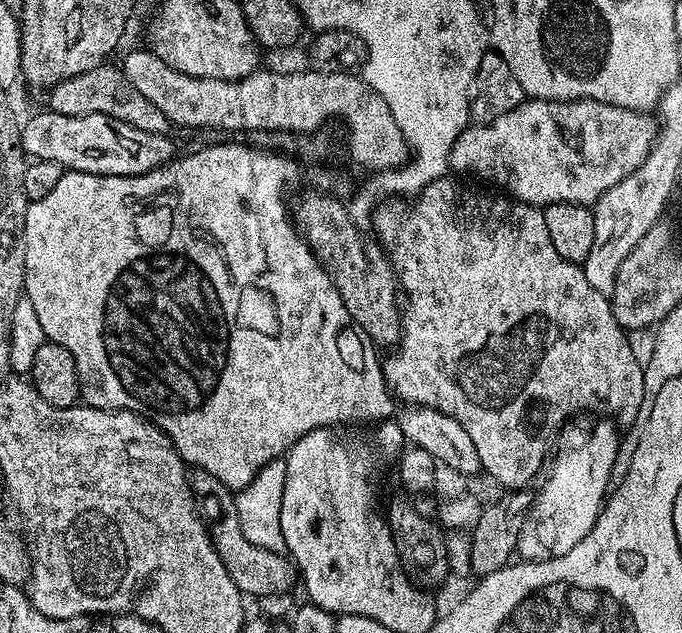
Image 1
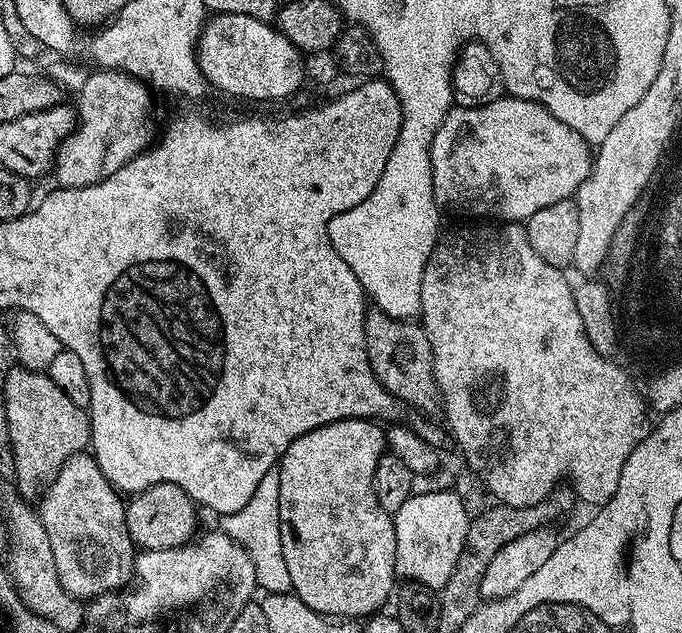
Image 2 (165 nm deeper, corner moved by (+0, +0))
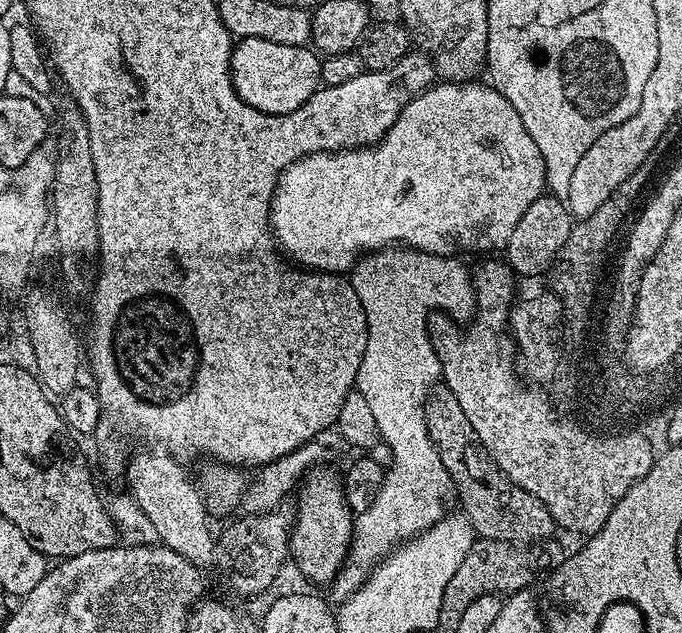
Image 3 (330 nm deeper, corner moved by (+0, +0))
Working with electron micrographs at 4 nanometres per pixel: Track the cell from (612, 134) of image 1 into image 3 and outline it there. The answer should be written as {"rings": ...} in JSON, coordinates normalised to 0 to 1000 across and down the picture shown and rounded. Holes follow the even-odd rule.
{"rings":[[[655,130],[635,131],[633,137],[623,139],[614,152],[609,152],[603,161],[597,164],[589,174],[589,180],[584,180],[584,186],[578,193],[578,199],[572,199],[572,205],[563,216],[559,218],[557,226],[545,231],[535,231],[531,234],[512,234],[501,240],[462,240],[453,246],[444,246],[441,253],[433,253],[427,262],[416,267],[411,275],[411,283],[405,288],[405,303],[399,308],[399,332],[396,346],[399,349],[399,370],[405,374],[405,384],[415,403],[425,408],[427,415],[438,420],[446,427],[456,427],[460,430],[490,430],[494,433],[509,431],[512,427],[521,423],[525,406],[532,398],[547,397],[550,392],[567,390],[575,385],[597,385],[600,390],[610,392],[611,397],[632,398],[635,404],[661,404],[667,406],[670,401],[680,401],[674,398],[710,398],[704,401],[716,401],[720,392],[733,392],[733,395],[743,393],[748,382],[748,370],[754,363],[754,357],[760,357],[760,344],[765,344],[765,338],[771,338],[771,325],[777,325],[777,319],[783,319],[790,310],[799,308],[801,286],[798,281],[798,251],[789,237],[789,231],[783,231],[783,218],[777,218],[777,212],[771,212],[771,205],[765,199],[765,186],[760,186],[760,174],[754,174],[754,167],[748,167],[748,161],[742,161],[742,155],[726,139],[717,136],[714,131],[688,130],[685,133],[658,133]]]}

